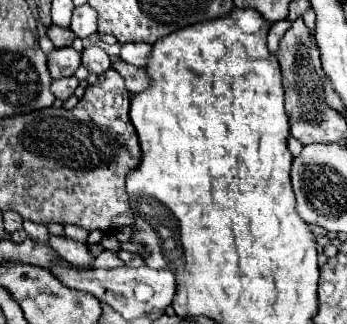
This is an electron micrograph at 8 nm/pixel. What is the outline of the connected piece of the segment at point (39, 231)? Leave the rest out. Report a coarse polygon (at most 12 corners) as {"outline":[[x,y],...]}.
{"outline":[[24,221],[30,239],[48,241],[48,229],[40,223]]}

